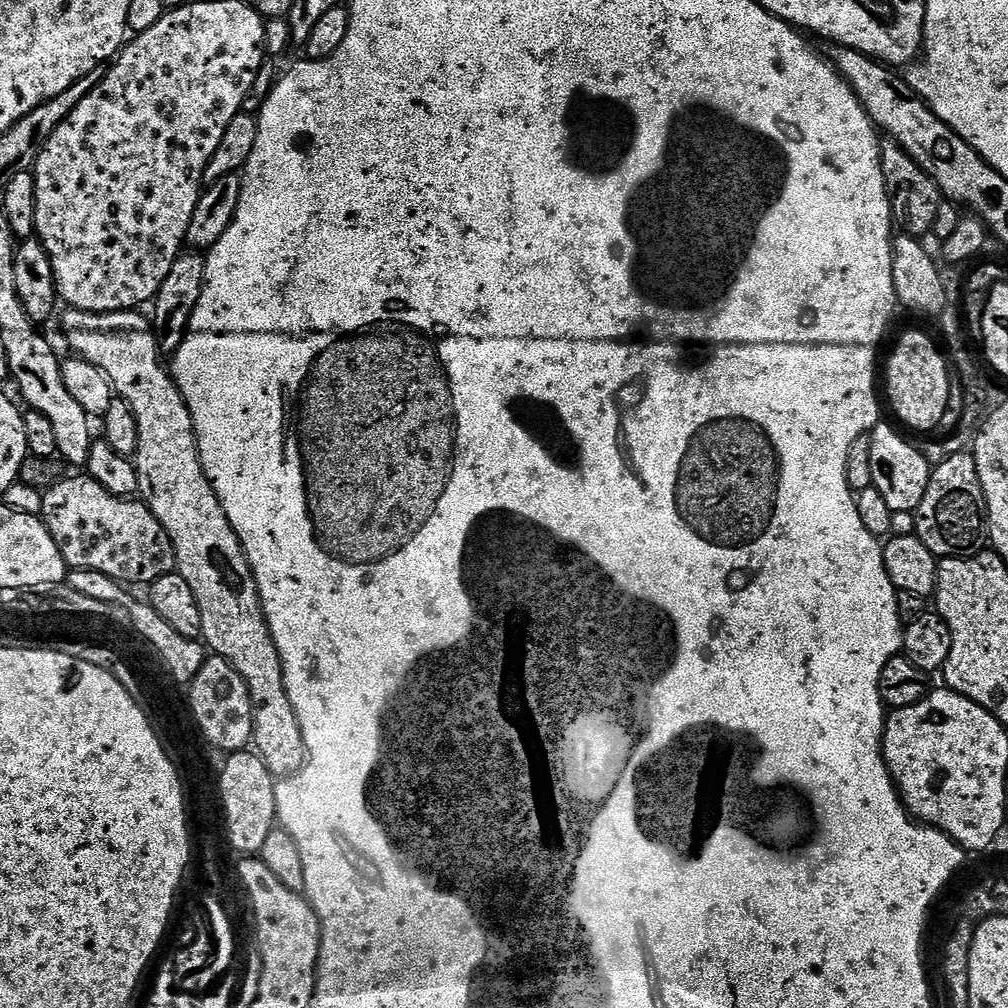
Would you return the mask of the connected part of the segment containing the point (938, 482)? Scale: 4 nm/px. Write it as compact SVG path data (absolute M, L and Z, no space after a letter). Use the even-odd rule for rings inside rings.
M971 451L956 452L932 468L926 494L915 510L916 532L937 558L975 556L986 544L988 522L984 507L984 491L978 478L978 466Z

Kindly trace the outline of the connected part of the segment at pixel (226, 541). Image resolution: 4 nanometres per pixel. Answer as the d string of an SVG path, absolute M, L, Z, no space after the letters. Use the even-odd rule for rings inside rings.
M68 310L65 313L64 328L68 331L69 346L76 351L73 353L105 372L115 395L132 407L132 413L138 422L138 450L134 463L140 483L139 495L167 530L176 551L178 574L186 578L186 582L190 582L190 590L194 590L198 598L198 606L202 610L203 643L215 655L232 664L234 670L238 670L238 674L242 674L242 678L248 683L248 693L252 699L252 740L255 751L266 762L273 777L293 776L304 767L308 751L296 711L284 689L284 667L264 617L260 591L256 589L256 576L248 565L248 553L240 545L238 534L228 521L224 507L220 505L220 498L212 489L211 480L204 473L204 465L200 463L200 450L196 447L192 411L166 364L164 368L160 361L162 353L153 325L149 317L147 320L146 317L139 316L141 313L136 310L102 313Z

